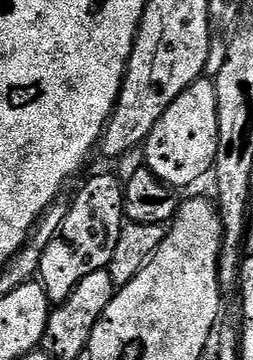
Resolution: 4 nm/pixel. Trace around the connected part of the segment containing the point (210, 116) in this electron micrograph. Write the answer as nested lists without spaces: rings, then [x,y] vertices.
[[[201,78],[182,90],[182,94],[178,94],[178,98],[170,102],[166,114],[158,118],[154,130],[150,130],[142,145],[143,163],[155,176],[162,178],[162,182],[166,182],[171,188],[183,190],[213,171],[215,155],[218,153],[218,138],[215,86],[211,79]]]

